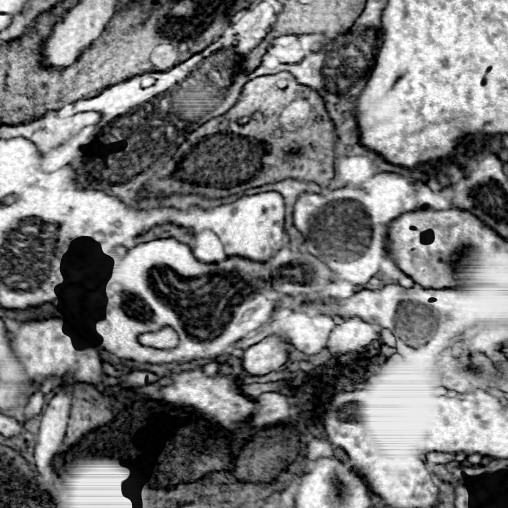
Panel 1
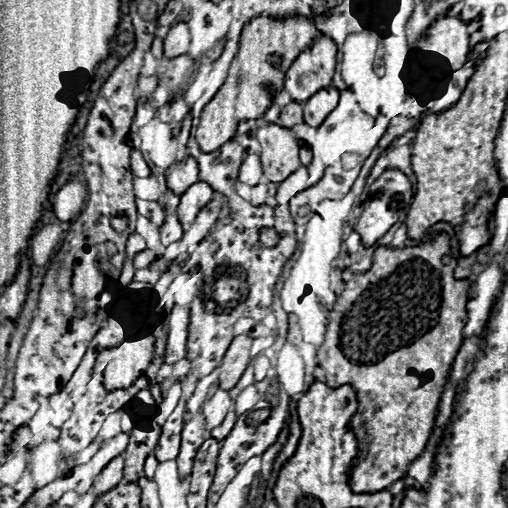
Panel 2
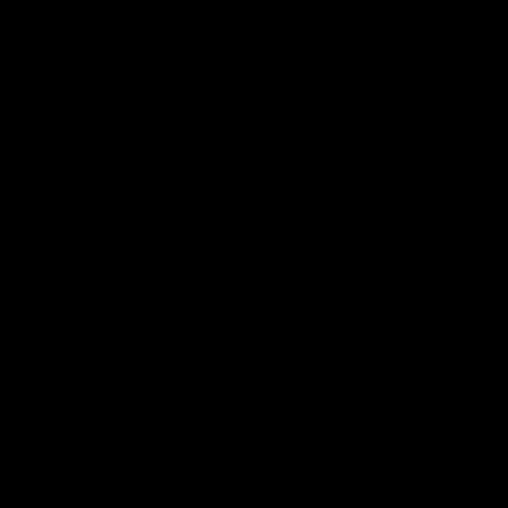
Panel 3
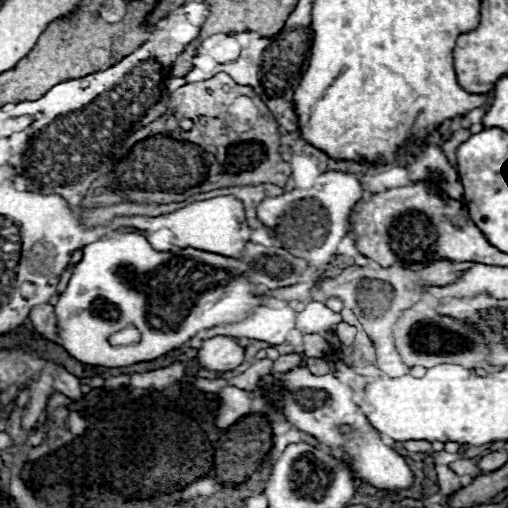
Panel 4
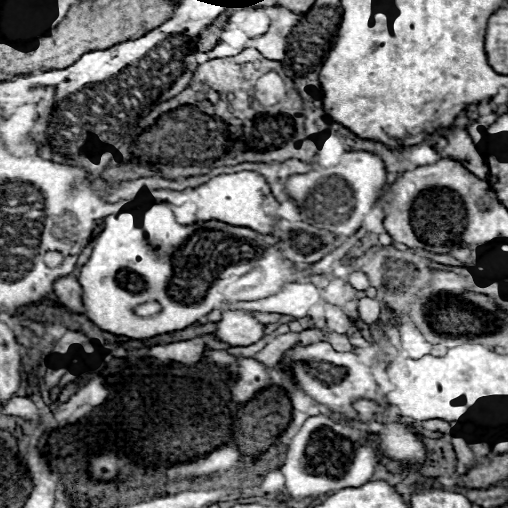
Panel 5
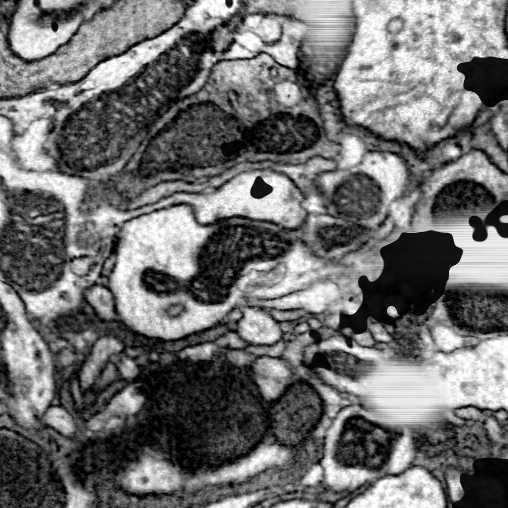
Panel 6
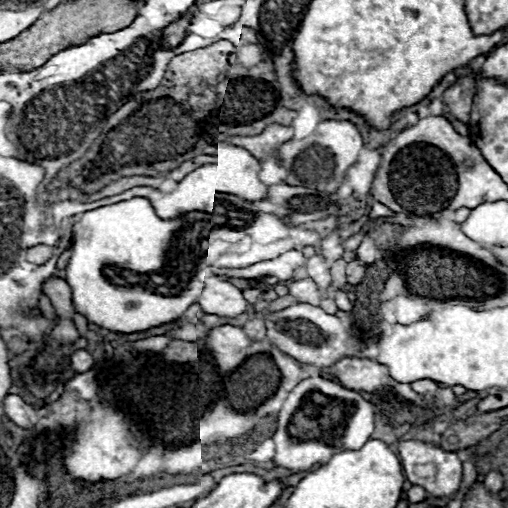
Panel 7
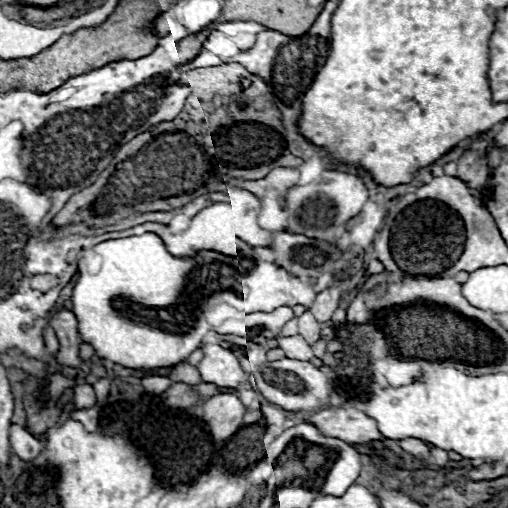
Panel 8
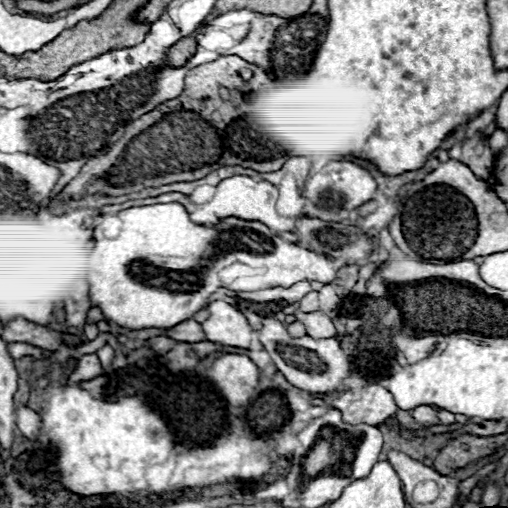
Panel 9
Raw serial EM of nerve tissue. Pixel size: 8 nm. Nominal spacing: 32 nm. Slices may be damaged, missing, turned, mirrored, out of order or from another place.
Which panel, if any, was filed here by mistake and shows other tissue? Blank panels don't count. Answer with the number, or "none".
2

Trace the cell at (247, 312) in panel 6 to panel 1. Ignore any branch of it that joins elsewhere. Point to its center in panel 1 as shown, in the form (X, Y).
(265, 358)

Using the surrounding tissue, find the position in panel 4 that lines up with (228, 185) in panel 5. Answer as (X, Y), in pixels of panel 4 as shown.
(203, 212)

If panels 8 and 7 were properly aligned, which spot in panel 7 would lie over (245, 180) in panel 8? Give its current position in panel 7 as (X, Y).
(241, 139)

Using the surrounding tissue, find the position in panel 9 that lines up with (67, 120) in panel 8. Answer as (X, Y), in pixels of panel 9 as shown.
(75, 101)

